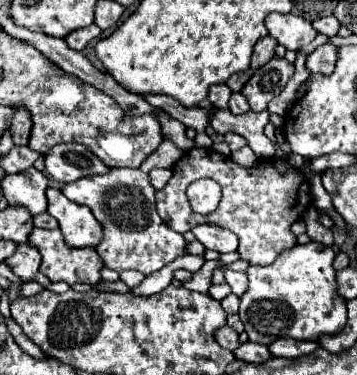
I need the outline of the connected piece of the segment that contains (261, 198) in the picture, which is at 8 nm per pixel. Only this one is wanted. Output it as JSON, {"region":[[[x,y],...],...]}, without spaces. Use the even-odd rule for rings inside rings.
{"region":[[[192,148],[178,160],[174,166],[172,180],[156,192],[156,208],[160,218],[174,230],[174,232],[190,232],[198,224],[212,224],[220,228],[232,230],[240,240],[240,258],[248,260],[250,264],[266,266],[272,264],[278,254],[286,248],[296,244],[296,236],[290,232],[290,224],[302,218],[306,208],[310,206],[310,184],[304,180],[300,170],[288,166],[286,174],[280,174],[274,168],[274,160],[270,162],[256,162],[250,168],[238,166],[232,158],[222,156],[218,152]],[[198,178],[212,178],[222,186],[222,202],[216,212],[202,216],[196,214],[186,198],[186,188]]]}

